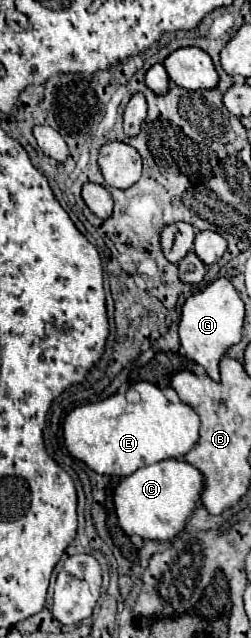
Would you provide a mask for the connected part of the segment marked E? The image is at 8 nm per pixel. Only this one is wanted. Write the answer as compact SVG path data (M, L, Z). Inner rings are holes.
M136 382L132 386L140 392L140 402L132 404L124 394L112 394L100 402L76 406L64 418L64 446L98 474L130 476L146 464L186 454L198 442L200 420L192 406L172 404L158 386L150 382Z

